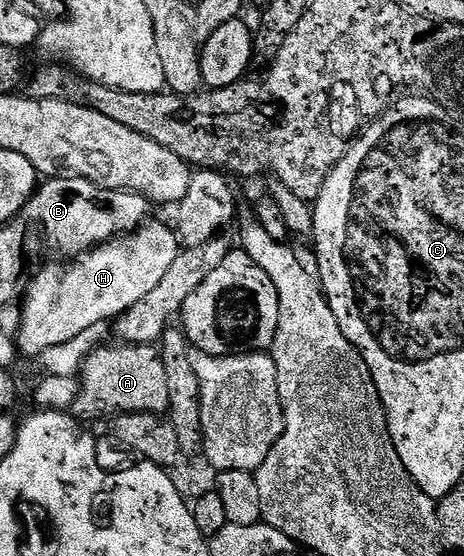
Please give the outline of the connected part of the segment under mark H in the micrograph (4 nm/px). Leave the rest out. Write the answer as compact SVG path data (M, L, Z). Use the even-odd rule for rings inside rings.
M145 222L133 232L117 236L105 244L97 244L82 256L74 257L70 262L63 262L67 264L47 264L32 278L31 285L28 288L26 285L21 296L22 316L17 335L18 351L24 357L42 357L51 347L69 342L89 326L94 326L97 322L114 321L116 316L129 310L129 306L141 302L141 298L145 298L149 290L155 289L161 283L161 278L165 278L169 266L173 266L173 262L179 257L181 245L170 223L151 223Z

